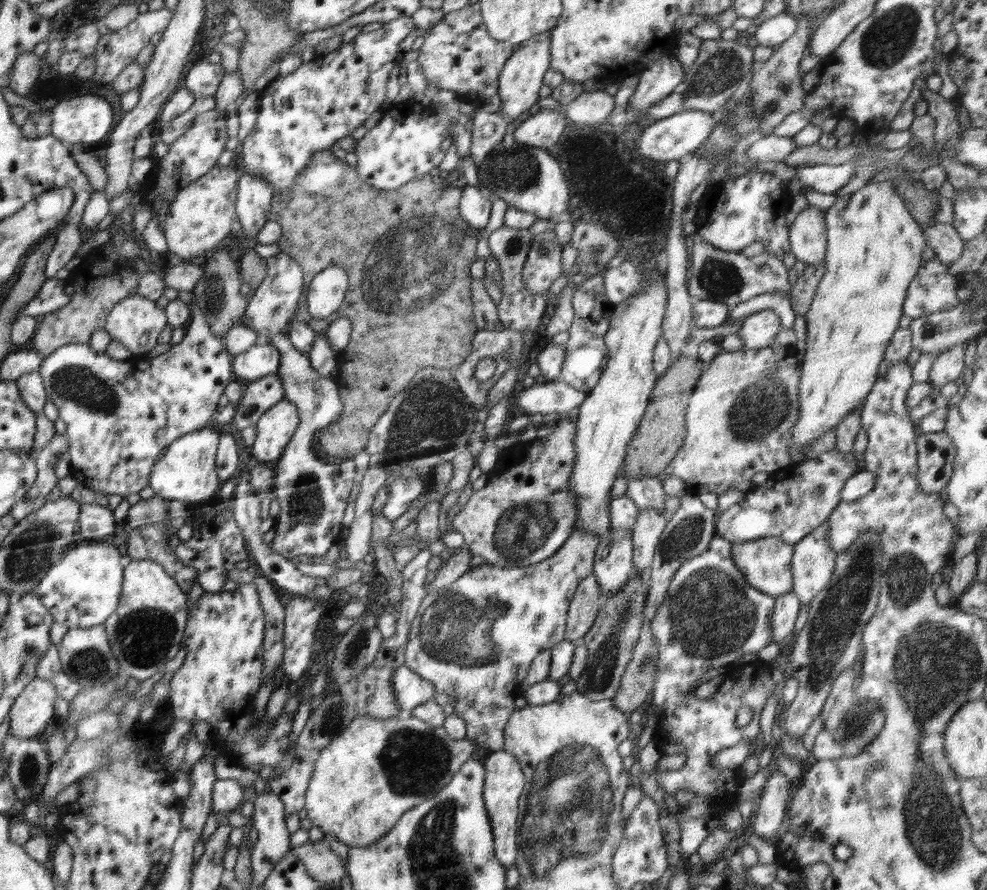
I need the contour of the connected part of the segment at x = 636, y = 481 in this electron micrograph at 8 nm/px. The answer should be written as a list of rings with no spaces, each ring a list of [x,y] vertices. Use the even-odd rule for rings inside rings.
[[[641,476],[629,480],[625,495],[635,501],[639,511],[654,508],[661,513],[666,513],[668,510],[665,505],[666,494],[657,476]]]

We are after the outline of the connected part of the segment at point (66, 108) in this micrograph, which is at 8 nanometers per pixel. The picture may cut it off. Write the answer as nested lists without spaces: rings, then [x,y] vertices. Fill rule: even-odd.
[[[94,94],[64,100],[52,110],[50,133],[71,145],[102,140],[112,128],[110,104]]]

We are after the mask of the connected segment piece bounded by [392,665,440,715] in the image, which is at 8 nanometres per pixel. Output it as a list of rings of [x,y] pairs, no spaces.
[[[406,665],[398,667],[392,673],[392,690],[402,715],[410,715],[411,711],[421,703],[433,699],[440,700],[434,684],[410,670]]]

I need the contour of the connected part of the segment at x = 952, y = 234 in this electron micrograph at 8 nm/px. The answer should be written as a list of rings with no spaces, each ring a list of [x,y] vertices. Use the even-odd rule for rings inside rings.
[[[936,223],[921,226],[926,244],[936,251],[937,260],[942,265],[952,265],[964,252],[964,244],[951,224]]]

